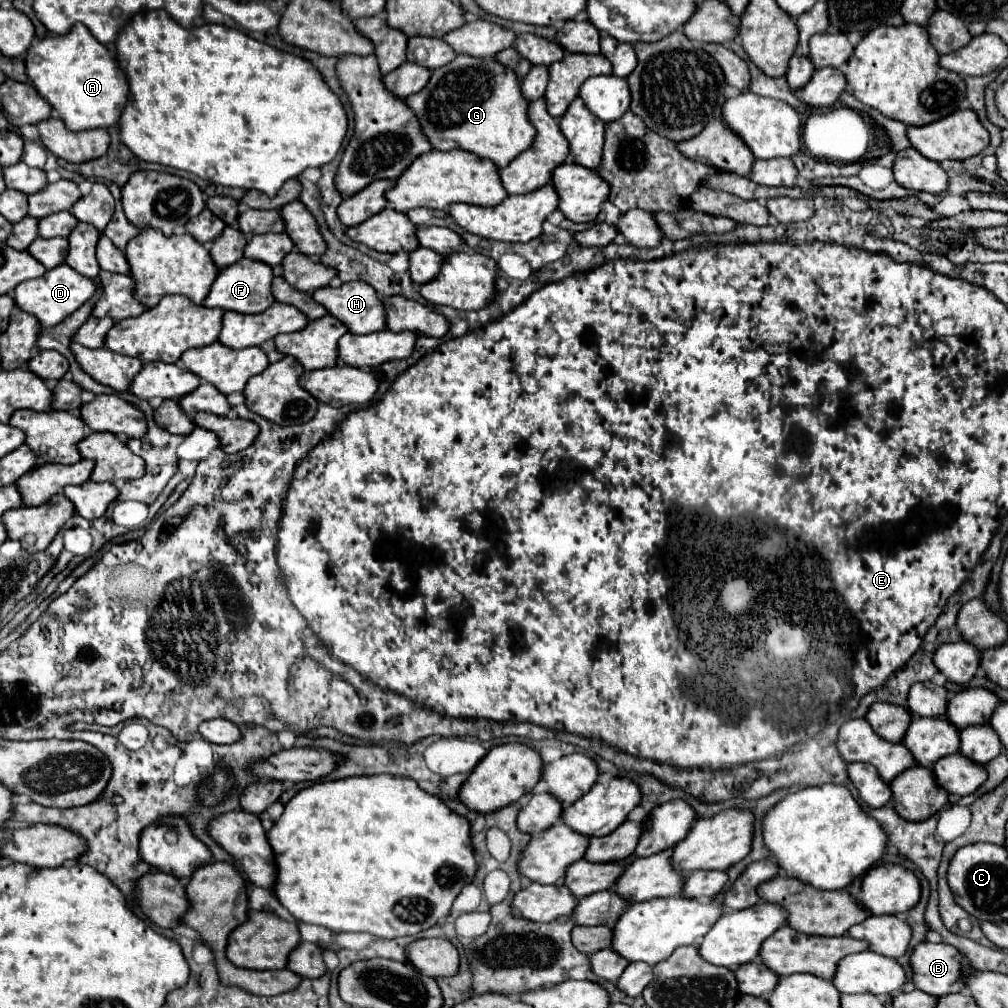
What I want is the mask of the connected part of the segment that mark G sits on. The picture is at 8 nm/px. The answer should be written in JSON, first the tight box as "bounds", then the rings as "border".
{"bounds":[405,55,537,167],"border":[[[457,55],[449,65],[433,71],[425,89],[409,95],[405,101],[417,113],[423,131],[435,149],[465,149],[479,157],[491,159],[497,167],[509,165],[517,153],[525,151],[525,147],[533,143],[533,135],[537,133],[533,131],[529,119],[525,119],[525,107],[529,107],[529,101],[521,95],[521,81],[513,71],[509,71],[509,67],[501,67],[495,57],[481,59],[471,55]]]}

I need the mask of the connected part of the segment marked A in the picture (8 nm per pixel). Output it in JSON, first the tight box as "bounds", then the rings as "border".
{"bounds":[25,23,129,129],"border":[[[75,23],[67,35],[45,37],[33,43],[27,51],[25,63],[27,75],[37,93],[59,111],[67,129],[107,129],[119,123],[125,99],[129,97],[129,83],[125,83],[123,71],[117,67],[117,55],[113,55],[113,49],[97,43],[83,23]]]}

